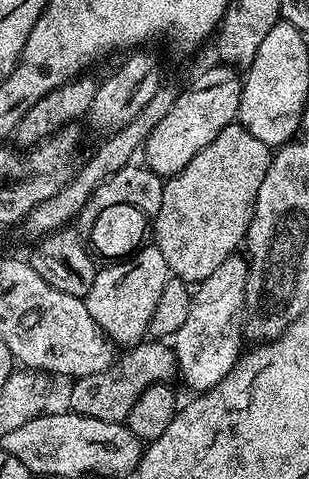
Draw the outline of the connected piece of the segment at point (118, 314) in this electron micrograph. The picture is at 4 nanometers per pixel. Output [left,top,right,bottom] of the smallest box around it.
[84,245,171,349]

